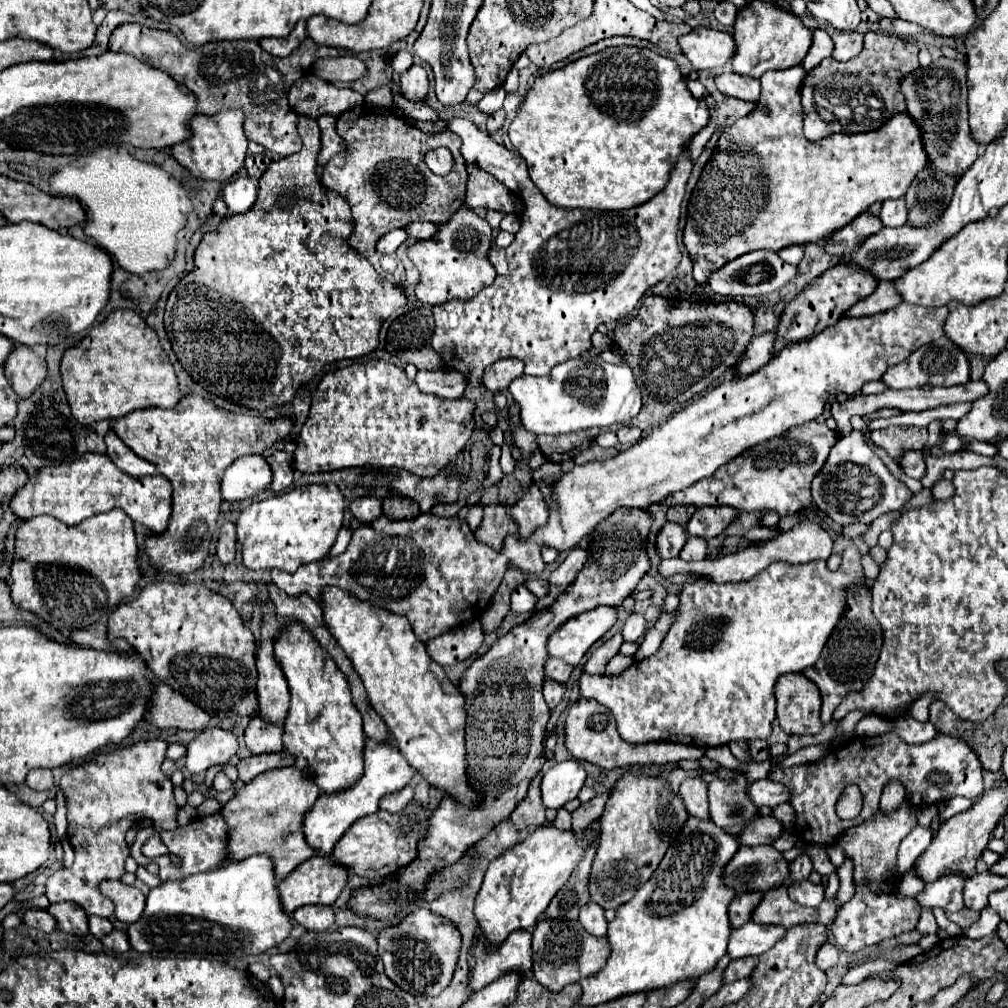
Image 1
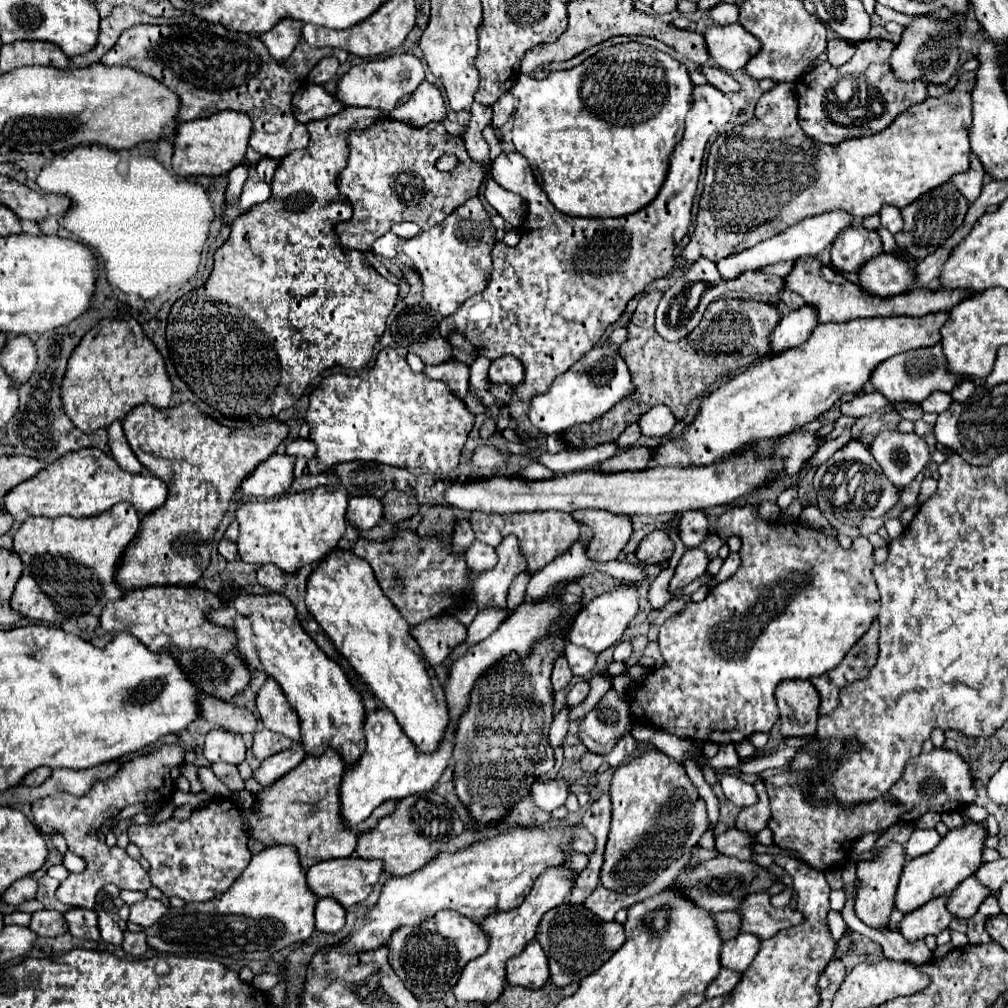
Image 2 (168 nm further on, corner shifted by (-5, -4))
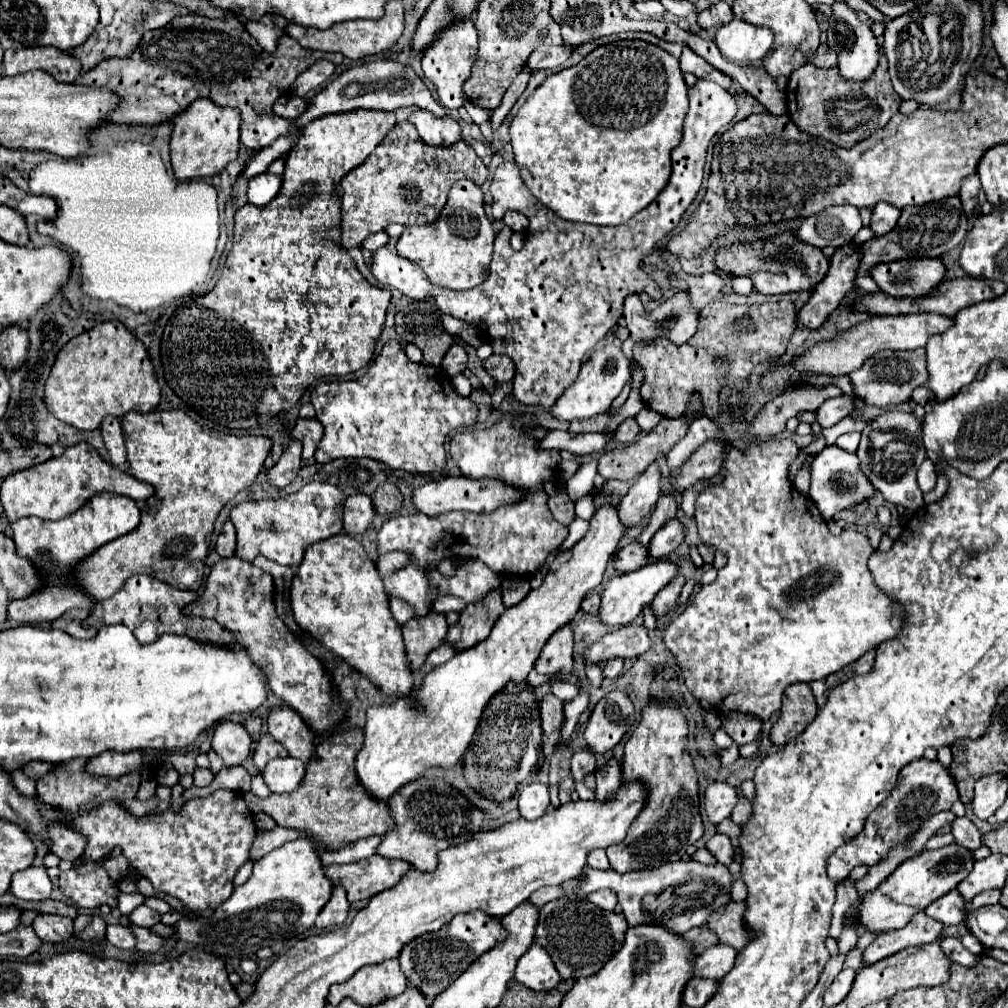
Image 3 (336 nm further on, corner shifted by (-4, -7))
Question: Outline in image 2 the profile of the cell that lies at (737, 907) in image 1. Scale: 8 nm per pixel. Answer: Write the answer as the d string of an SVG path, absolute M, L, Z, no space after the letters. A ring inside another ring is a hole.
M717 912L715 920L719 924L719 934L723 936L723 940L735 938L739 934L739 930L741 930L739 912Z

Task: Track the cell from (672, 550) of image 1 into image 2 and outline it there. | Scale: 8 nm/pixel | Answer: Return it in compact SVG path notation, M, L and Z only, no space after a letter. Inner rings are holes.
M655 530L645 536L637 550L637 558L645 564L661 564L673 556L673 542L665 530Z

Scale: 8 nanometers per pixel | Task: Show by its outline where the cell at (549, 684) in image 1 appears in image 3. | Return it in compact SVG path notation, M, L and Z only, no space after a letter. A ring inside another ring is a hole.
M570 625L560 627L552 637L550 643L542 649L538 657L536 671L542 675L552 673L570 673L572 671L572 645L574 645L574 631Z

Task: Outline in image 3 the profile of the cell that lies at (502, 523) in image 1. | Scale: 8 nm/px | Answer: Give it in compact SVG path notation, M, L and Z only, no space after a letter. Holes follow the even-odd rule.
M494 591L486 603L474 603L474 607L466 605L466 609L460 613L458 623L448 629L444 643L454 647L456 653L474 647L490 635L492 625L504 613L504 609L506 607L502 605L500 591Z

